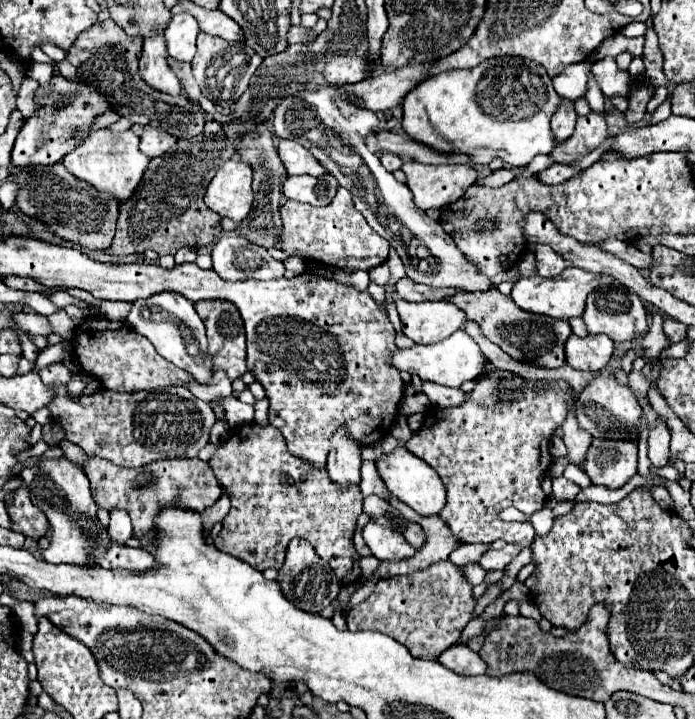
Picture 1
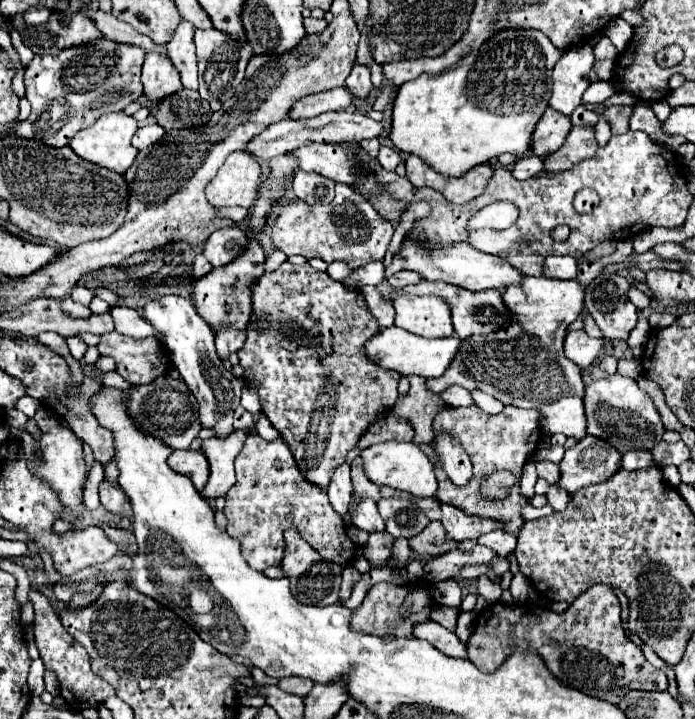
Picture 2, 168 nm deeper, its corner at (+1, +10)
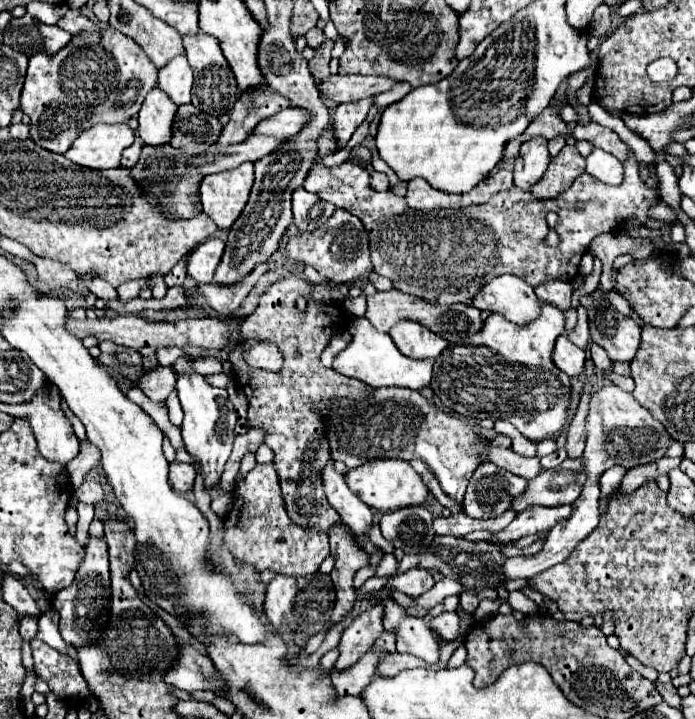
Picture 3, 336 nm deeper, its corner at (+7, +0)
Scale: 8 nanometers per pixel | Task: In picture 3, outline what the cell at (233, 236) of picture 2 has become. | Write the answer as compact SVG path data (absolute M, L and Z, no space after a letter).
M210 238L202 242L188 258L188 274L196 282L212 282L214 270L224 254L224 246L226 244L220 238Z

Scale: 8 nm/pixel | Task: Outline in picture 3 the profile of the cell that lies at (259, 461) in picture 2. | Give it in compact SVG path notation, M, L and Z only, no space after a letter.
M256 464L234 488L234 504L224 518L224 542L236 562L254 566L254 570L272 570L276 574L314 574L330 554L328 534L294 526L282 502L282 490L274 464Z

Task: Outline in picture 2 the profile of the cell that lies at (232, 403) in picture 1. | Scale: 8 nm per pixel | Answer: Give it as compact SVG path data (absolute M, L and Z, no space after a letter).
M174 294L148 302L142 314L156 330L162 330L162 344L166 352L172 356L174 366L180 370L186 386L198 400L198 418L202 428L214 430L216 438L230 436L234 432L232 416L240 406L240 392L244 388L244 382L222 366L222 360L214 348L212 328L198 316L190 300Z

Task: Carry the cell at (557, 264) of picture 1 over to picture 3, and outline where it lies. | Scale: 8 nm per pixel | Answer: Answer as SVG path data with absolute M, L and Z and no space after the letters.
M550 280L542 282L542 286L536 286L536 296L542 302L550 302L562 310L570 308L570 298L572 298L572 284L562 282L562 280Z

